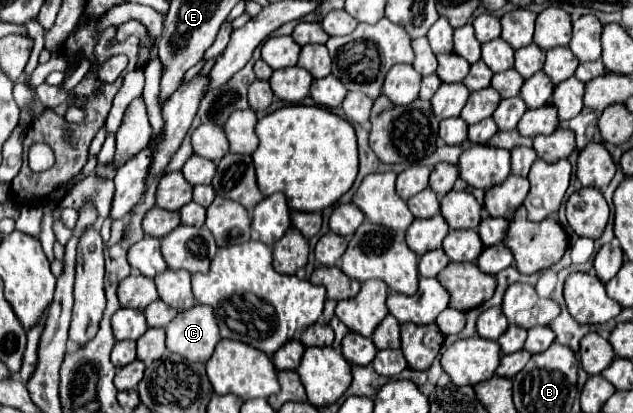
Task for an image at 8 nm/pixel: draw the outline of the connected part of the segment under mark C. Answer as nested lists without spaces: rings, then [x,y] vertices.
[[[196,303],[166,325],[166,347],[188,361],[208,361],[220,341],[214,311]]]

